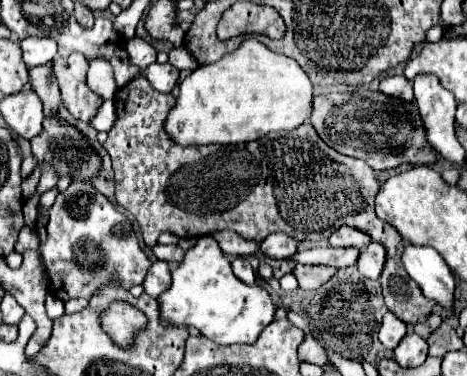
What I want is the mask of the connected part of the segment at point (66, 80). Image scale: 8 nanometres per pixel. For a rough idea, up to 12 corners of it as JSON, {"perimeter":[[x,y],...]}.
{"perimeter":[[58,57],[52,71],[74,119],[90,121],[102,105],[86,83],[86,57]]}

